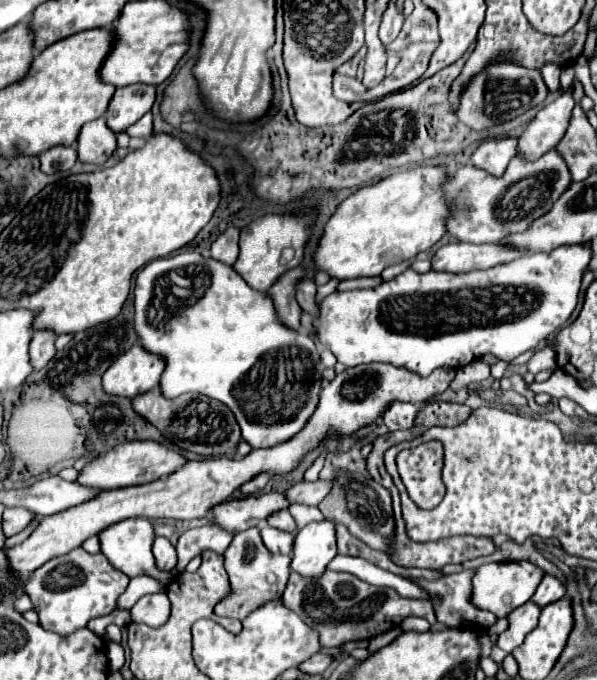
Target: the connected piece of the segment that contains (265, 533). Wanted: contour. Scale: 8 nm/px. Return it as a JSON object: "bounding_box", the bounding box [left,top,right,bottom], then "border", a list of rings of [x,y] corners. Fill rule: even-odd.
{"bounding_box":[260,526,294,554],"border":[[[262,526],[260,536],[270,552],[274,552],[274,554],[290,554],[292,552],[292,544],[294,544],[292,534],[276,530],[272,526]]]}

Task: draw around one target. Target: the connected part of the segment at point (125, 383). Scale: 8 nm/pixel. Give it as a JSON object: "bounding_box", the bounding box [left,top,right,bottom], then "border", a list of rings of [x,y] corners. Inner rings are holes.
{"bounding_box":[102,344,166,398],"border":[[[134,344],[130,350],[120,354],[102,376],[104,390],[108,394],[128,398],[148,392],[160,384],[164,364],[166,362],[162,356],[144,350],[140,344]]]}

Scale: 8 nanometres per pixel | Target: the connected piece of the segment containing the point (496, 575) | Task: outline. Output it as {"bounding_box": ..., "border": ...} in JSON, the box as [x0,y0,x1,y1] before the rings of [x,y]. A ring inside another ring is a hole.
{"bounding_box":[472,562,544,618],"border":[[[500,562],[500,564],[484,564],[476,570],[476,576],[472,580],[474,584],[474,594],[472,602],[482,608],[490,610],[498,618],[508,616],[514,608],[522,606],[534,596],[534,588],[538,588],[540,580],[544,576],[544,570],[538,568],[532,562]]]}

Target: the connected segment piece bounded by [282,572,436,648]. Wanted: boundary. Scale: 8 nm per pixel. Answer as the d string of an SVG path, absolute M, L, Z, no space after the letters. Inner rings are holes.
M292 572L282 600L306 624L320 632L320 644L324 648L332 648L348 640L370 640L378 632L400 626L400 622L408 616L426 618L430 624L436 622L430 600L400 596L392 588L372 586L348 572L324 572L318 578L304 578Z

